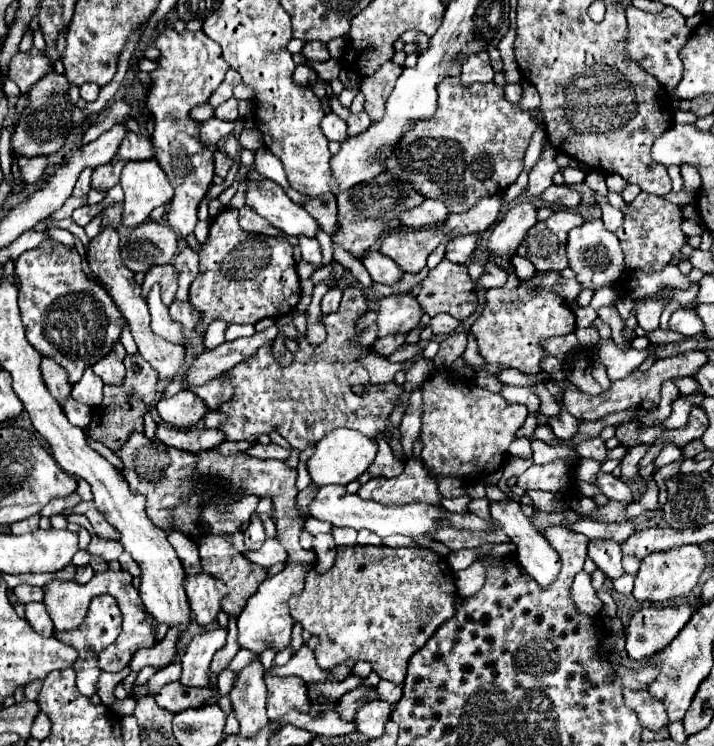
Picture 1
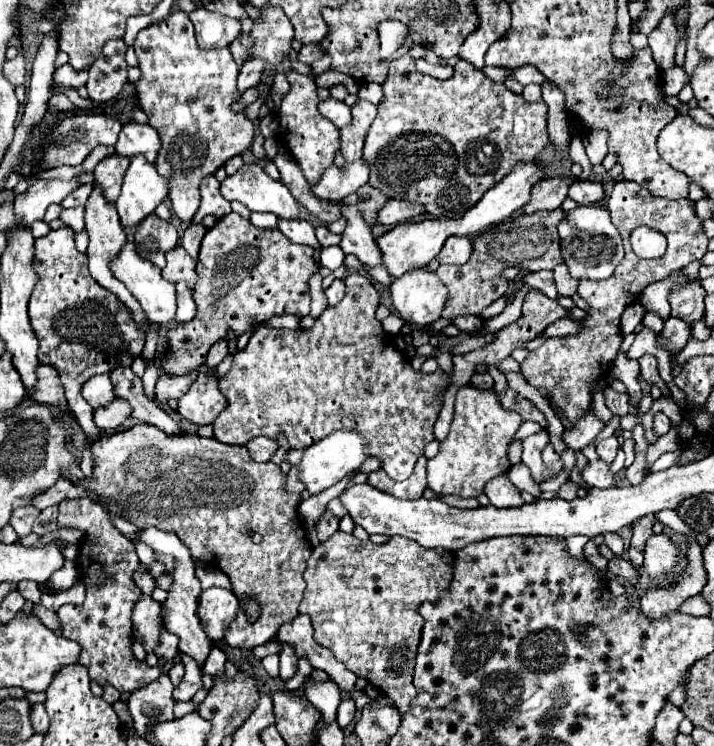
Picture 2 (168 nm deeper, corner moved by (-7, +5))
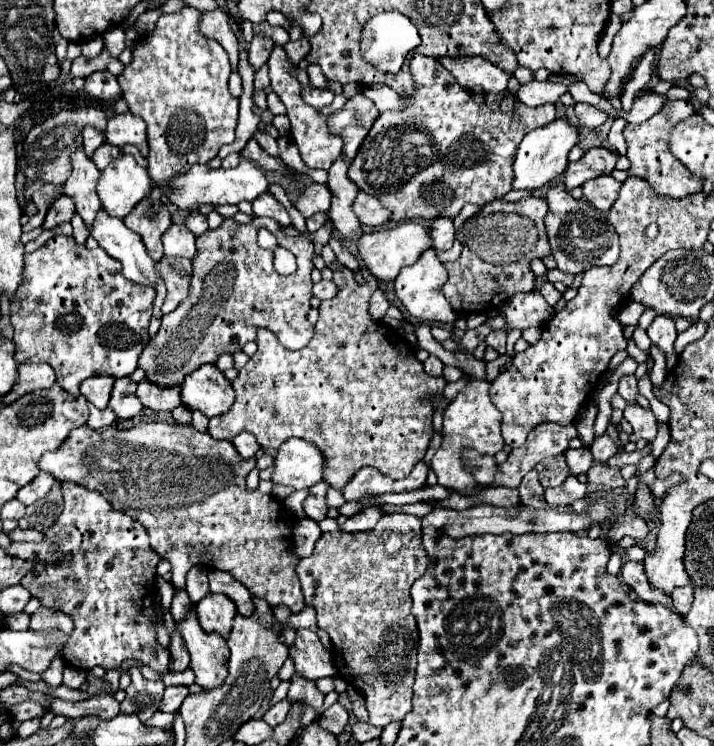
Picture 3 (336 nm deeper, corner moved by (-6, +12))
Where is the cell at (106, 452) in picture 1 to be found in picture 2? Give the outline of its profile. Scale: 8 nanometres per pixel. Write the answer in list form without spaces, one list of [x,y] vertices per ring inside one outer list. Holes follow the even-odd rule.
[[[69,227],[49,231],[45,237],[35,239],[33,269],[39,275],[39,283],[29,301],[29,317],[39,339],[39,361],[57,369],[69,409],[89,439],[97,441],[101,431],[93,423],[91,405],[81,397],[81,387],[93,375],[109,373],[115,363],[127,363],[131,367],[133,355],[139,357],[143,351],[145,331],[131,319],[131,311],[111,291],[91,279],[87,255],[75,249],[75,233]]]

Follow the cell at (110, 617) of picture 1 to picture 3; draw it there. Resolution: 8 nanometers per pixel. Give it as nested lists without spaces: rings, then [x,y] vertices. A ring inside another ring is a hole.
[[[62,482],[64,496],[64,512],[60,518],[44,532],[48,536],[46,542],[14,542],[6,548],[8,554],[18,558],[38,558],[46,560],[46,566],[32,568],[24,578],[22,586],[30,588],[30,594],[36,596],[42,606],[60,610],[74,620],[74,632],[70,634],[68,646],[62,652],[62,658],[82,670],[102,666],[104,670],[118,670],[122,662],[136,660],[154,672],[166,672],[170,662],[170,654],[162,646],[156,644],[156,634],[150,626],[154,616],[154,594],[156,594],[156,564],[160,556],[150,548],[146,530],[138,520],[116,512],[102,500],[100,492],[86,492],[86,488],[70,482]],[[50,542],[56,542],[58,548],[52,548]],[[168,656],[168,658],[166,658]]]

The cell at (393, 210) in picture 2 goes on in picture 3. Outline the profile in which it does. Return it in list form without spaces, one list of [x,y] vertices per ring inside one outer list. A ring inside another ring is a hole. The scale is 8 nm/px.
[[[358,192],[354,200],[354,212],[366,226],[382,226],[390,222],[392,212],[376,198],[366,192]]]

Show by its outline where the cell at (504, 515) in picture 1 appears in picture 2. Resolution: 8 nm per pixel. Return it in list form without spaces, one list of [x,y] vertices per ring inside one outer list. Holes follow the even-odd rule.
[[[505,473],[487,481],[485,495],[489,497],[493,507],[519,507],[519,505],[523,505],[519,489],[509,481],[509,477]]]

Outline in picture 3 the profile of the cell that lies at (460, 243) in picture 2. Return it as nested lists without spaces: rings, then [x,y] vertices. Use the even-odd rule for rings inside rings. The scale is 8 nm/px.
[[[438,218],[430,226],[430,236],[434,240],[436,250],[450,250],[454,242],[454,226],[450,218]]]

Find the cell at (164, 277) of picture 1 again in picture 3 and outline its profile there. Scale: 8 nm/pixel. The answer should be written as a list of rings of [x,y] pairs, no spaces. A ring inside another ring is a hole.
[[[172,224],[164,236],[164,256],[168,258],[188,258],[194,260],[196,256],[196,246],[194,246],[194,234],[184,226],[184,224]]]

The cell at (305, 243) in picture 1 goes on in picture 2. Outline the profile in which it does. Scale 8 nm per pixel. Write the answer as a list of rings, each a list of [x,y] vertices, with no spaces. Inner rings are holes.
[[[277,219],[277,227],[281,229],[281,233],[291,239],[293,243],[301,243],[301,245],[309,245],[313,249],[321,249],[317,237],[315,237],[315,229],[311,223],[303,221],[303,219]]]

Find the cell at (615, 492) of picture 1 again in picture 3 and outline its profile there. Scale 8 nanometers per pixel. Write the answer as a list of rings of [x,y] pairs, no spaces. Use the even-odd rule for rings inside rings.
[[[578,448],[578,450],[566,450],[566,462],[572,470],[574,476],[578,474],[586,474],[592,466],[594,466],[594,456],[590,452],[590,448]]]

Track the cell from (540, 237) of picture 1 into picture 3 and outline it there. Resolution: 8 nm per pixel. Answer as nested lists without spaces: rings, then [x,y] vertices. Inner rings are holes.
[[[528,196],[518,202],[494,200],[474,214],[460,230],[462,254],[454,262],[446,262],[448,282],[442,292],[456,312],[482,312],[498,308],[514,292],[530,292],[535,275],[530,269],[534,258],[550,256],[550,244],[544,228],[548,204],[544,198]]]

